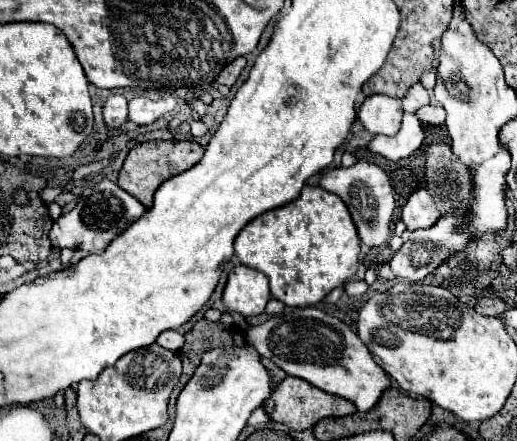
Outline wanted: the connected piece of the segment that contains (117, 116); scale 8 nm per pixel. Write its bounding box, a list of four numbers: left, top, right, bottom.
[104,95,128,129]

